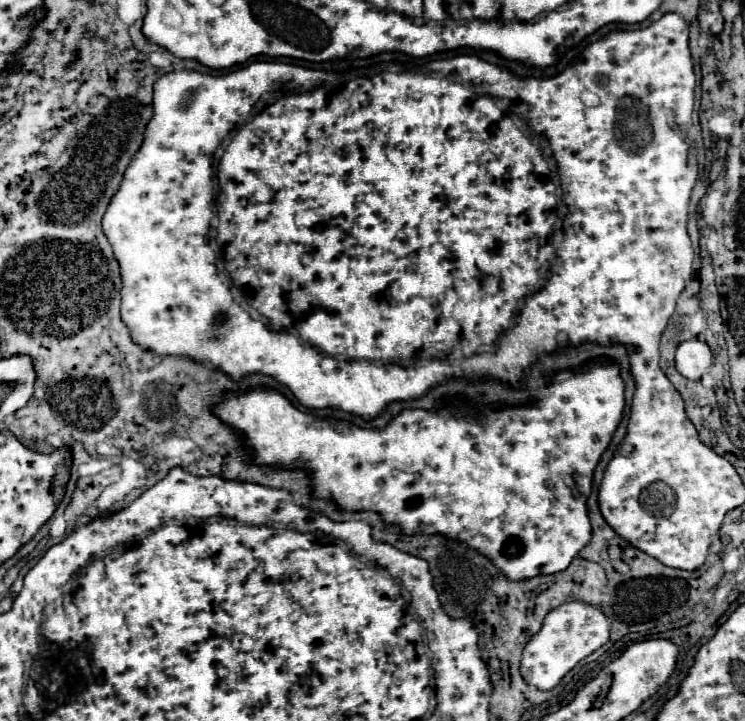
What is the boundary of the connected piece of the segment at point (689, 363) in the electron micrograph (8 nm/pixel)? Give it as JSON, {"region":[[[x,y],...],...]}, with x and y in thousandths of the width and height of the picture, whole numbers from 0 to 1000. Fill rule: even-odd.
{"region":[[[928,470],[928,473],[917,473],[909,481],[906,509],[917,523],[933,528],[933,526],[941,526],[944,517],[952,512],[954,498],[957,492],[952,479],[941,470]]]}

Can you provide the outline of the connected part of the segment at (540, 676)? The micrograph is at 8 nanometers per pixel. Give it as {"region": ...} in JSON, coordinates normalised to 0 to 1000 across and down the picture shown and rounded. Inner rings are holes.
{"region":[[[774,834],[758,836],[732,856],[726,875],[705,895],[699,914],[699,936],[707,947],[723,956],[742,956],[756,942],[756,936],[761,936],[780,914],[815,892],[815,886],[817,861],[807,845]]]}

